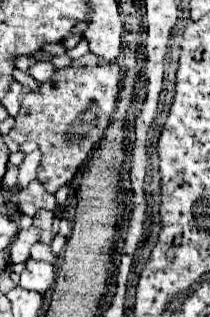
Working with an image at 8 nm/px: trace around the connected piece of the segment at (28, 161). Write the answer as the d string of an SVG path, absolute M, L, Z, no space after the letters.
M25 156L23 162L19 164L19 174L17 174L17 188L27 188L31 180L35 180L35 172L39 166L39 156Z

